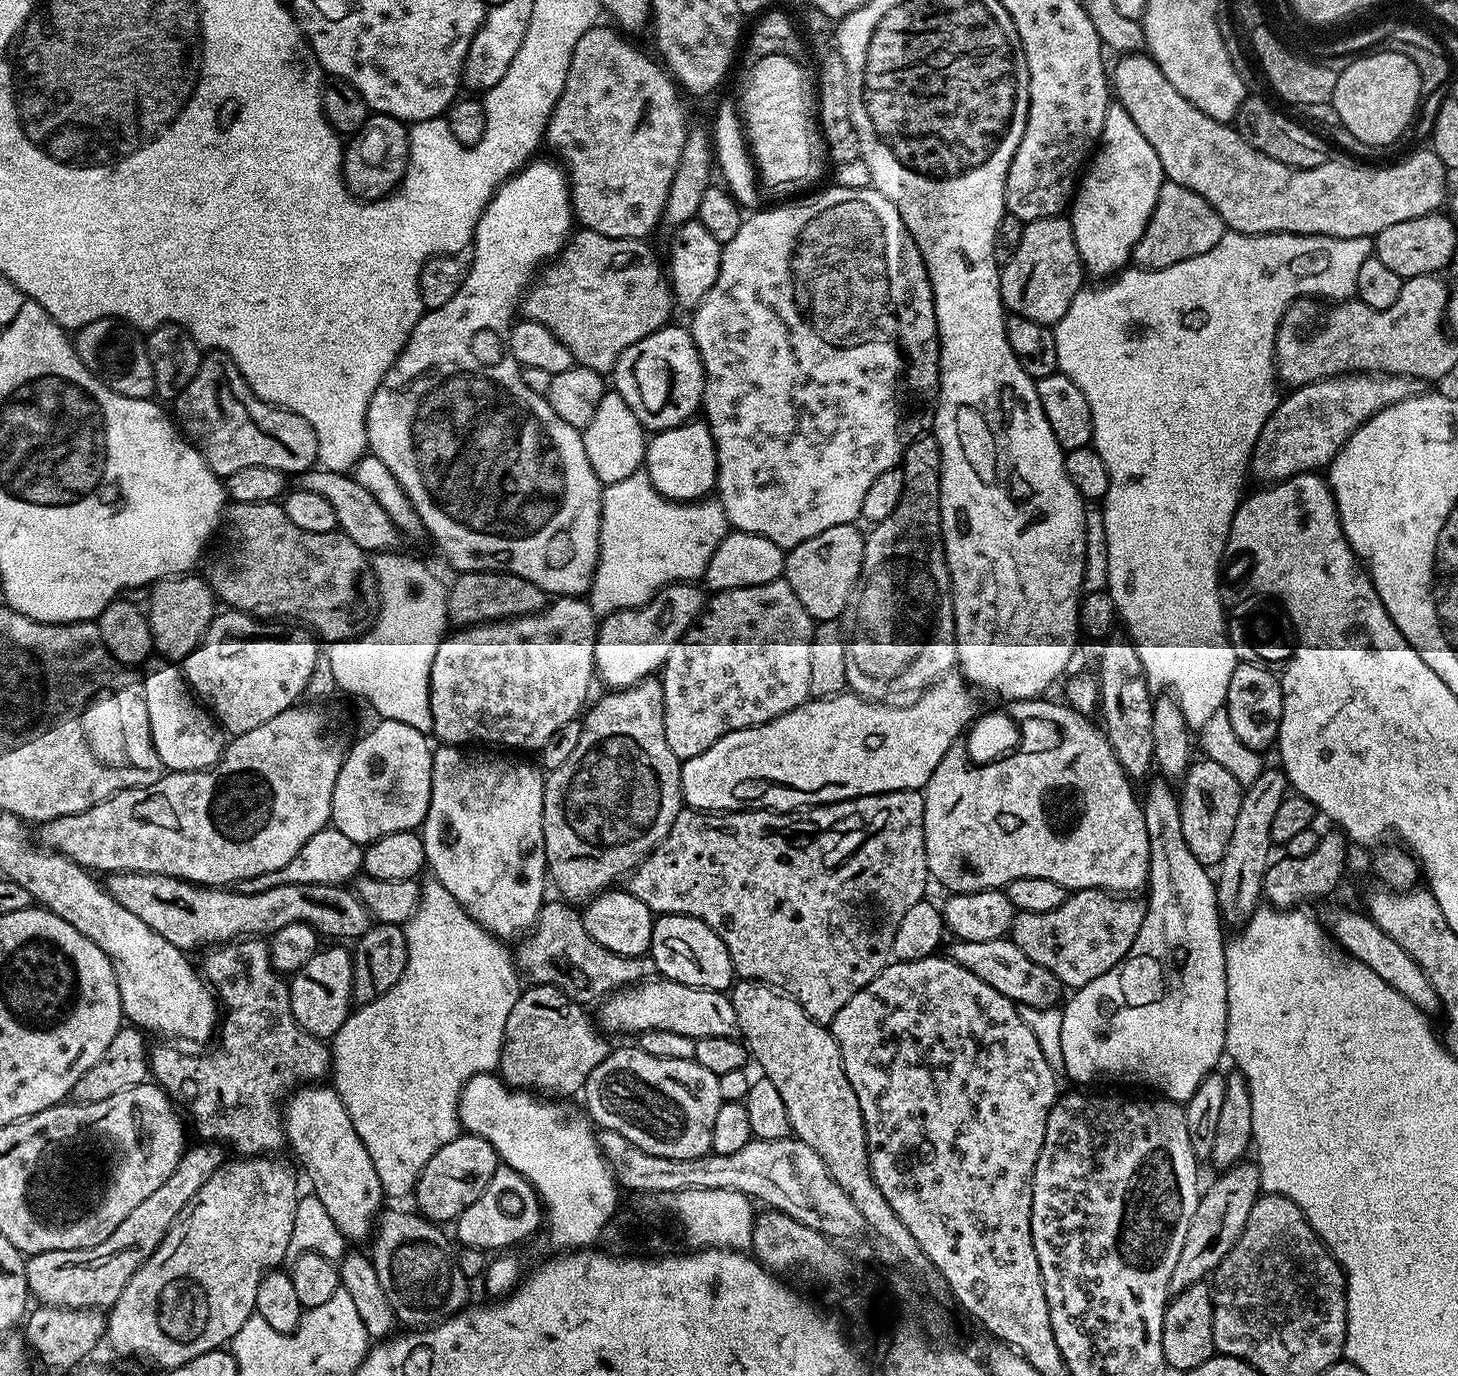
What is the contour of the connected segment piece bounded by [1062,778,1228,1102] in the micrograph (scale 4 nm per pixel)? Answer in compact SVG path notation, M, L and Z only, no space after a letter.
M1152 778L1147 781L1144 796L1142 792L1142 807L1146 822L1146 838L1150 842L1150 870L1146 885L1146 907L1142 918L1142 930L1138 930L1138 938L1130 946L1130 950L1106 974L1094 978L1094 982L1086 982L1086 986L1075 989L1072 996L1062 1008L1062 1058L1064 1059L1063 1075L1073 1080L1073 1085L1096 1084L1099 1080L1113 1080L1116 1084L1145 1084L1153 1088L1153 1093L1163 1099L1186 1102L1198 1090L1198 1086L1207 1076L1217 1071L1216 1063L1220 1056L1225 1055L1224 1039L1226 1038L1226 1018L1228 1017L1228 1003L1226 1002L1226 962L1224 949L1226 947L1225 929L1222 927L1218 902L1216 901L1216 882L1213 873L1194 854L1190 854L1190 846L1186 846L1186 834L1182 834L1182 814L1180 813L1180 799L1176 795L1173 785L1163 778Z

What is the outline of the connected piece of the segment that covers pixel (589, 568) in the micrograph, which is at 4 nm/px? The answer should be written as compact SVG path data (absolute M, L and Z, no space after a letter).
M533 159L523 168L512 173L512 177L500 186L497 192L492 194L484 212L478 218L476 233L472 235L470 245L472 252L472 265L467 265L464 273L464 284L446 302L446 306L425 311L417 320L410 338L404 344L399 358L390 366L390 370L382 378L374 398L370 398L368 407L368 446L371 455L382 458L398 478L402 490L410 498L414 510L420 515L424 524L424 531L438 547L444 551L444 556L456 567L457 573L478 572L513 572L515 576L526 578L538 585L543 592L553 597L578 596L583 597L592 587L592 576L596 573L596 559L600 553L600 497L602 485L600 479L594 474L590 466L590 458L586 458L584 438L581 429L570 426L550 410L545 397L534 394L526 382L522 382L520 365L508 352L505 340L510 325L517 315L522 304L522 297L526 289L533 283L534 277L551 261L559 257L564 251L565 244L570 239L570 233L574 228L572 215L572 199L568 197L568 177L559 163L551 159Z

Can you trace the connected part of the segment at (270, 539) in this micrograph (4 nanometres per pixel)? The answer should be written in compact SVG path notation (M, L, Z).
M280 502L229 503L226 508L226 528L227 524L228 536L232 539L228 548L232 552L240 552L240 556L233 558L232 568L228 564L216 564L206 573L206 579L221 605L257 618L289 616L292 620L301 620L305 629L311 630L328 644L355 640L371 628L380 610L376 575L370 567L369 553L359 548L344 531L310 534L310 530L302 530L294 526L290 518L286 518L286 510Z

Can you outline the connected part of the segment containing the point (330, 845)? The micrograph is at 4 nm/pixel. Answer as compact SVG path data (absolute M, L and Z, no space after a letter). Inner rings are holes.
M334 827L323 828L314 834L310 841L298 850L298 854L290 862L276 871L254 875L252 878L240 878L230 888L238 894L260 894L278 885L292 884L339 884L343 885L355 879L361 873L364 865L364 848L352 838Z

